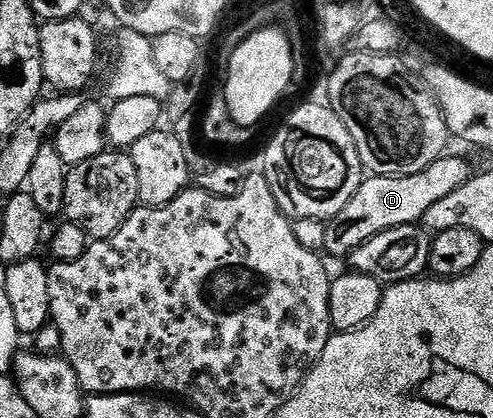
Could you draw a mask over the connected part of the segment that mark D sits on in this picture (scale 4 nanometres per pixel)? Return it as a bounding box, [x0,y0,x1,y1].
[326,154,473,257]

